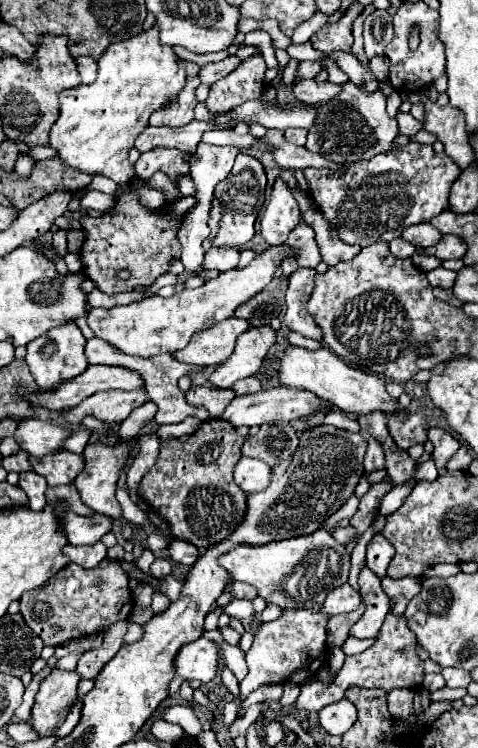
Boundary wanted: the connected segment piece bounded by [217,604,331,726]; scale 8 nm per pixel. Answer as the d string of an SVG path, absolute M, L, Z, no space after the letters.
M313 604L313 608L297 608L297 610L283 610L283 614L273 622L261 622L253 636L253 646L245 654L245 660L249 664L247 678L239 684L239 698L235 698L231 704L219 704L217 710L221 712L221 720L225 726L229 726L237 716L237 706L241 700L245 700L253 690L257 690L261 684L305 684L313 680L321 668L321 664L327 662L329 646L327 646L327 622L329 614L325 614L323 604Z

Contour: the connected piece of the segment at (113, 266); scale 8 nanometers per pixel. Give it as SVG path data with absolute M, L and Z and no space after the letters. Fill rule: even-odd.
M133 188L115 204L111 214L103 214L99 218L91 218L91 216L83 216L81 218L81 228L87 234L85 246L81 250L81 262L85 268L85 274L97 282L97 286L105 292L105 294L115 294L115 292L129 292L135 286L149 286L155 282L155 278L159 278L161 274L167 272L167 262L173 256L181 254L181 244L177 244L177 220L179 218L169 218L165 212L165 206L159 210L147 210L139 204L137 194L133 192ZM127 270L129 278L123 280L119 278L119 272Z

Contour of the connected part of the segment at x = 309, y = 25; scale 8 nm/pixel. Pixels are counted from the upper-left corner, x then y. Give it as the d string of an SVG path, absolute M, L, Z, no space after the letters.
M317 11L312 18L303 22L295 29L291 37L292 41L300 41L296 43L302 43L310 40L311 36L326 24L327 19L328 16Z

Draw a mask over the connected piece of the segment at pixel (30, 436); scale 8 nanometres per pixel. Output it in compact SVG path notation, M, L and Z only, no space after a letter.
M31 418L31 420L25 420L25 422L21 422L17 426L15 440L31 456L43 458L43 456L51 456L51 454L61 452L63 450L63 442L71 434L73 434L71 430L65 430L61 426Z

